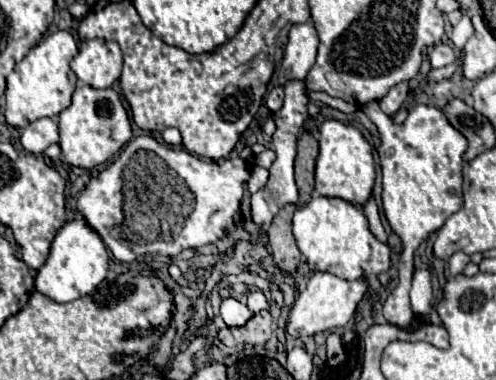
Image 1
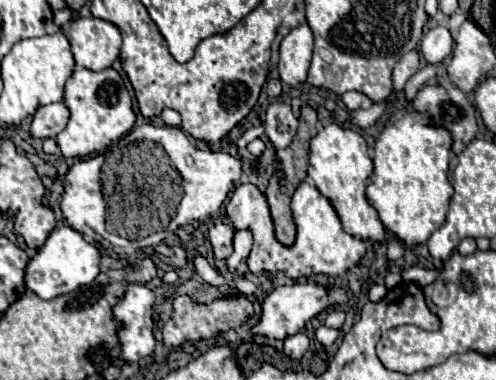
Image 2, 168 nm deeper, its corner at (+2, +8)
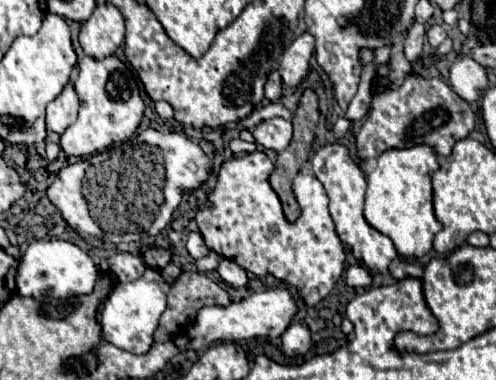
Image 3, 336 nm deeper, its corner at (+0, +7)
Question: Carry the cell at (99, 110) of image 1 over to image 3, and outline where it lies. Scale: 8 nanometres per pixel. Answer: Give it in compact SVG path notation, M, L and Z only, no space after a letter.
M80 57L74 89L80 99L80 113L76 123L70 125L60 139L60 147L68 157L90 157L102 153L112 147L112 143L128 141L134 135L142 121L144 101L140 99L134 75L118 57L106 57L102 61Z

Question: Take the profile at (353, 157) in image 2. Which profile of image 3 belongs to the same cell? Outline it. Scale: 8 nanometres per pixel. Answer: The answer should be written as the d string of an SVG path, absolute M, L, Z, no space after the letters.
M326 143L322 145L318 151L312 153L310 157L312 169L316 179L324 185L324 191L330 199L330 215L334 219L336 225L336 233L342 239L344 247L356 257L362 259L364 265L370 271L376 273L384 273L390 275L394 279L404 279L410 275L420 277L420 269L414 269L412 265L404 263L398 259L398 251L392 243L390 237L382 235L380 231L376 231L372 225L368 225L368 221L362 215L362 207L364 207L364 191L366 191L366 175L360 169L360 165L350 157L350 149L342 143Z

